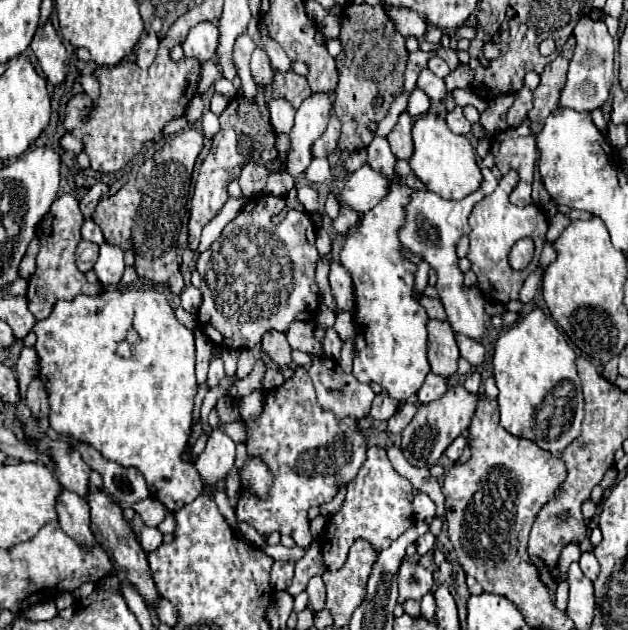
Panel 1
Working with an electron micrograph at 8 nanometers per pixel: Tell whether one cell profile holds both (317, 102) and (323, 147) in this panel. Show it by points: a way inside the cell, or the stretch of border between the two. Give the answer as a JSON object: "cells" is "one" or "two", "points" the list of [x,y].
{"cells":"two","points":[[313,158],[311,146],[327,129],[332,111]]}

